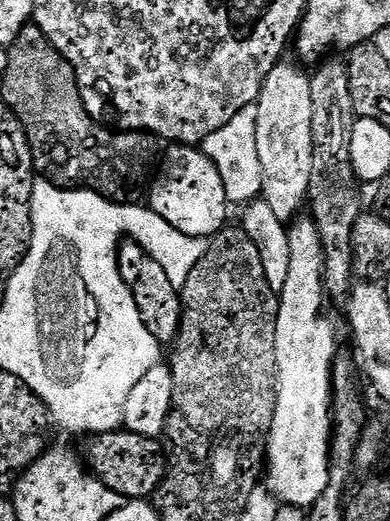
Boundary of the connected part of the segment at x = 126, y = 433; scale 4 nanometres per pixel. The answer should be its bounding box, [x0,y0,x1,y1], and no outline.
[88,429,166,500]

